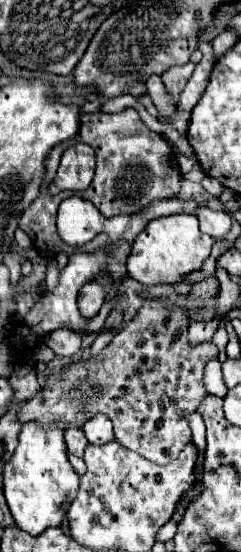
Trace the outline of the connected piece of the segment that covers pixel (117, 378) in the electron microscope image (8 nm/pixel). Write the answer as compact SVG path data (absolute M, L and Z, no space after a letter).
M148 299L140 307L138 315L114 335L114 339L102 349L102 353L96 359L88 359L84 363L74 361L70 369L62 371L60 375L52 375L42 387L42 391L22 407L18 419L22 423L32 419L40 423L58 421L60 427L66 429L68 425L74 423L82 427L84 421L90 419L94 413L104 413L114 423L114 437L124 447L130 447L142 457L160 465L174 461L178 453L184 449L184 445L192 441L190 427L182 419L182 413L196 411L200 401L206 397L206 389L202 385L202 369L212 357L218 355L218 349L212 341L190 347L186 331L188 331L188 313L184 309L170 303Z

